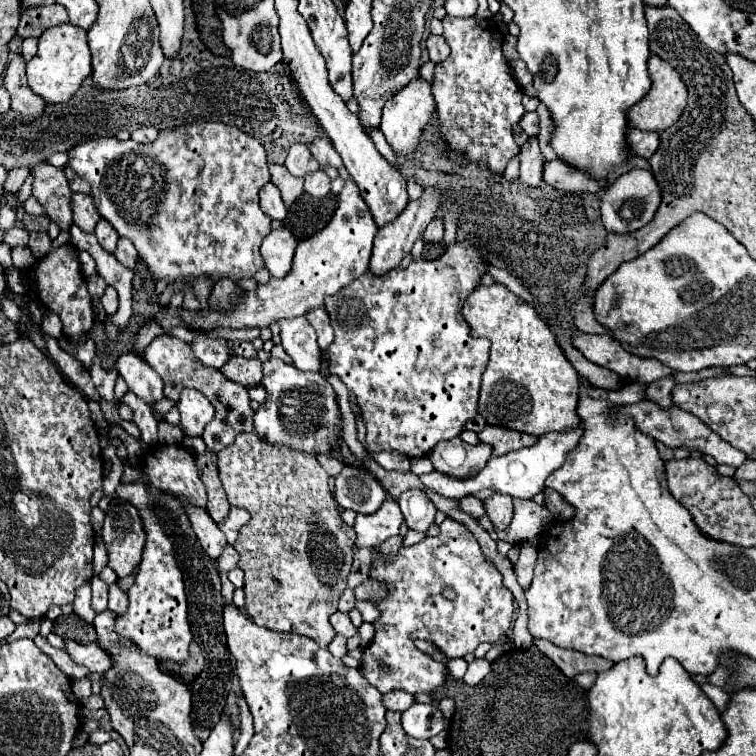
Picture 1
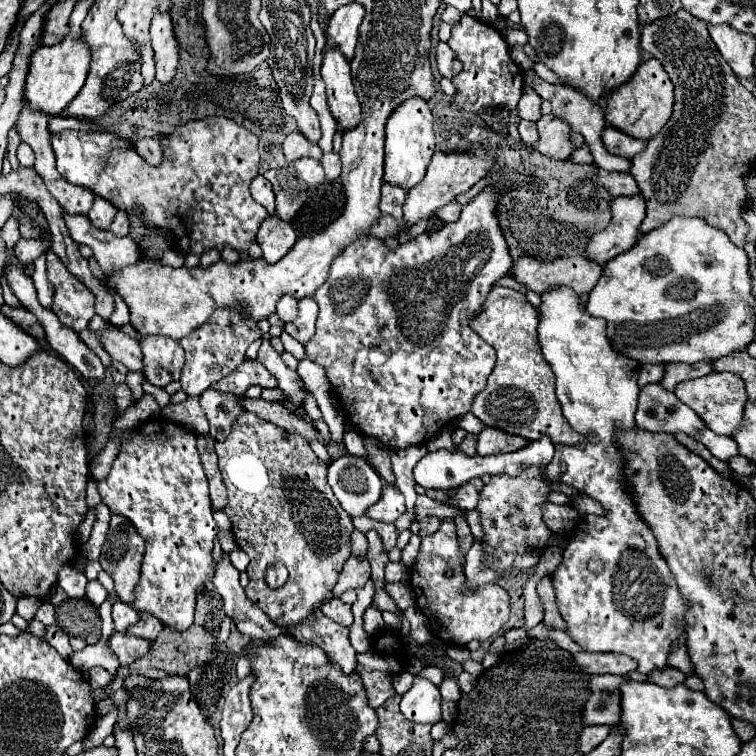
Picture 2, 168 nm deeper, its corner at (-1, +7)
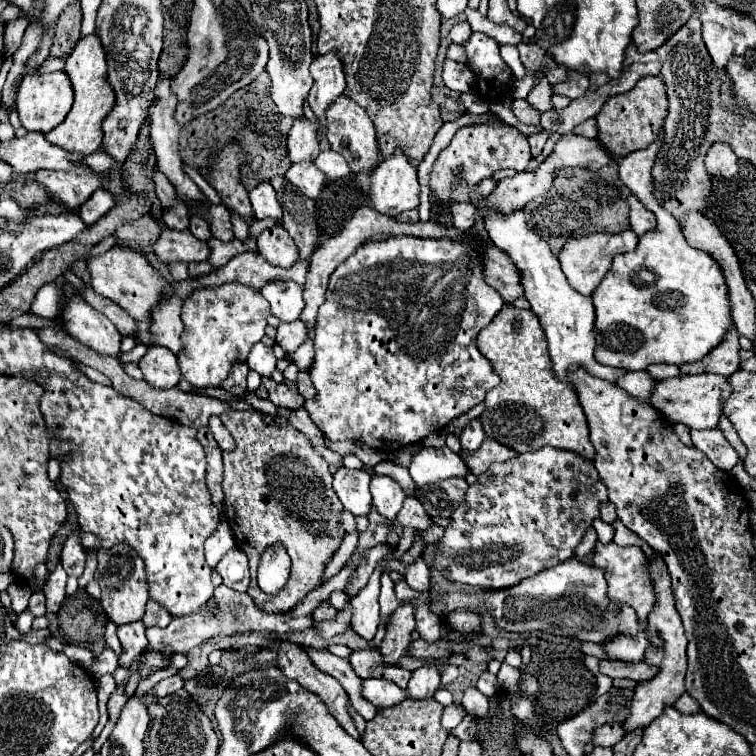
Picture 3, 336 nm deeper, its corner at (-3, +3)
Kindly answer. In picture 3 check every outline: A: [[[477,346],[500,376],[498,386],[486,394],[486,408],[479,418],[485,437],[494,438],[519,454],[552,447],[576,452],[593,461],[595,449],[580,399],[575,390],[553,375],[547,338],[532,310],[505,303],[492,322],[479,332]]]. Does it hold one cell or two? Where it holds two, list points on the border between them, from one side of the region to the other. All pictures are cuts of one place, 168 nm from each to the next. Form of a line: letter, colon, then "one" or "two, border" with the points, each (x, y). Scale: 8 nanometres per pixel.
A: one

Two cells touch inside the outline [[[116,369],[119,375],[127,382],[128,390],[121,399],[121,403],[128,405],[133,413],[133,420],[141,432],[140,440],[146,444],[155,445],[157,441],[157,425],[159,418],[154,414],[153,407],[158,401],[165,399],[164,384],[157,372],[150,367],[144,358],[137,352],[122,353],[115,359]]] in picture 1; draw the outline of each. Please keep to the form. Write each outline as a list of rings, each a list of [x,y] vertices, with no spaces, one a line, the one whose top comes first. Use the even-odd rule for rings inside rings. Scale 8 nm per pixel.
[[[137,352],[122,353],[115,359],[119,375],[127,382],[128,390],[135,393],[155,407],[158,401],[165,399],[164,384],[157,372],[150,367],[144,358]]]
[[[127,391],[121,399],[121,403],[128,405],[133,413],[133,420],[141,432],[140,440],[146,444],[155,445],[157,441],[157,425],[159,418],[154,414],[152,406],[135,396],[135,393]]]

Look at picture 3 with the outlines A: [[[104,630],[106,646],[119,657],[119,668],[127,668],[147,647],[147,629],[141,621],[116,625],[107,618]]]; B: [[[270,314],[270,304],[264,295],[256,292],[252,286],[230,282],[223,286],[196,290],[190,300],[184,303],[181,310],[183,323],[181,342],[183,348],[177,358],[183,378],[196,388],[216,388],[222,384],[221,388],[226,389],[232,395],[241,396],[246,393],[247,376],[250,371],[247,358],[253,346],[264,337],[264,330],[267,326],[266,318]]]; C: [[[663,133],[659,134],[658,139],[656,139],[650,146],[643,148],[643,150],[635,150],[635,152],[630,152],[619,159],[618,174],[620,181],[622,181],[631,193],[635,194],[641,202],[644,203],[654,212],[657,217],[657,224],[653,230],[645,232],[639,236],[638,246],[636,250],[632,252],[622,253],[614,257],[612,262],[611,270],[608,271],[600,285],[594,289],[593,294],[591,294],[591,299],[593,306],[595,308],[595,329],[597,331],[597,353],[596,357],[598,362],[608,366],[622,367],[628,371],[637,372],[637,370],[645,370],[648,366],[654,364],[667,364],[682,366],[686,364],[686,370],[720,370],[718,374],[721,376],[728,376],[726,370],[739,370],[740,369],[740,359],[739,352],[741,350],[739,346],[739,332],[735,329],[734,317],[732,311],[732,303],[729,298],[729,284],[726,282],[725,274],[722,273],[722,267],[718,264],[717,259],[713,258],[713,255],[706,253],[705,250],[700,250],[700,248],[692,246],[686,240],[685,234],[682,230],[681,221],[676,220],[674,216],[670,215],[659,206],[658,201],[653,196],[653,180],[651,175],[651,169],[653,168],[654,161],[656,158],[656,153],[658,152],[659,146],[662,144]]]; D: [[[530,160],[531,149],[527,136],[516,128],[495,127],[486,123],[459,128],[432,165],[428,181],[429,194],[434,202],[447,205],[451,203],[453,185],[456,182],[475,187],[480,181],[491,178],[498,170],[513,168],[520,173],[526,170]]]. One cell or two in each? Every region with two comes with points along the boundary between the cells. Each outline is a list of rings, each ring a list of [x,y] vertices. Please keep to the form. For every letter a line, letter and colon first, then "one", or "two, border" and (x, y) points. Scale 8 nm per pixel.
A: two, border (118, 625), (115, 628), (115, 632), (121, 645), (119, 657)
B: two, border (246, 361), (236, 363), (229, 370), (222, 384)
C: two, border (734, 327), (706, 355), (694, 363), (686, 364)
D: one

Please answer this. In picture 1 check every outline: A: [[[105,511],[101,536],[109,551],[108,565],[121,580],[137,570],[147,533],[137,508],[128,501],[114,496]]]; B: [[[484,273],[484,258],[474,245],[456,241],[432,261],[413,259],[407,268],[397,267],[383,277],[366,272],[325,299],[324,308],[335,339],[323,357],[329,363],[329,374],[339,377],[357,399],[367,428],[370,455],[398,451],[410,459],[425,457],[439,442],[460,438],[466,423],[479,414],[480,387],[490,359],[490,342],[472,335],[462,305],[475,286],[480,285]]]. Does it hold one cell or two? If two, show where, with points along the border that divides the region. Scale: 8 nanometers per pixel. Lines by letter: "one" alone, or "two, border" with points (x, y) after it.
A: one
B: one

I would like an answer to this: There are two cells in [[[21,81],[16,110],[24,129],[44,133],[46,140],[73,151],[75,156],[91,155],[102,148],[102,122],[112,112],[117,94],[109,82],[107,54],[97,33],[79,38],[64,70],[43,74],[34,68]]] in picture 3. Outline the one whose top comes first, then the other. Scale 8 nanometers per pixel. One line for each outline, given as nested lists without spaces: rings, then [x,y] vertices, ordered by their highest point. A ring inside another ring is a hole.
[[[97,33],[79,38],[66,59],[64,70],[74,88],[74,103],[64,121],[50,132],[44,133],[44,137],[57,146],[73,151],[75,156],[91,155],[102,148],[104,139],[102,122],[112,112],[117,101],[117,94],[109,82],[105,46]]]
[[[34,68],[26,74],[18,88],[16,110],[24,129],[29,132],[48,133],[61,124],[74,103],[74,88],[65,70],[43,74]]]

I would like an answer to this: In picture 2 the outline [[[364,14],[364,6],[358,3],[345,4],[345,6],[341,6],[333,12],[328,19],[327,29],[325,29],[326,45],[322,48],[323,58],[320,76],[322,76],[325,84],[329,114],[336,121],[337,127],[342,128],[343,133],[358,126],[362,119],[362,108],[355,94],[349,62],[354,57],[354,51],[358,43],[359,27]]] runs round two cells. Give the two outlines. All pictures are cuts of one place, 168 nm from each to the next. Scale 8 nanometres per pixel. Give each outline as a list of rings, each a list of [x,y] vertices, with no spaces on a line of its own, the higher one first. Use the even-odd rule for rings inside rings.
[[[358,3],[345,4],[345,6],[337,8],[328,19],[327,29],[325,29],[326,45],[322,51],[338,49],[346,61],[351,62],[358,43],[359,27],[364,14],[364,6]]]
[[[338,49],[323,51],[320,76],[325,84],[329,114],[343,133],[360,124],[362,108],[352,83],[350,63]]]

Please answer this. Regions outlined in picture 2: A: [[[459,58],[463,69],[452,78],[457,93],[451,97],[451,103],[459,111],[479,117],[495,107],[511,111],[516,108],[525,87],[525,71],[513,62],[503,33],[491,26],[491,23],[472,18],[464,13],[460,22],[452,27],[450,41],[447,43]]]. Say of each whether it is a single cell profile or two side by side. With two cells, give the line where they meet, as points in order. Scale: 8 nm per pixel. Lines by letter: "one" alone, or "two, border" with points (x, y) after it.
A: one

